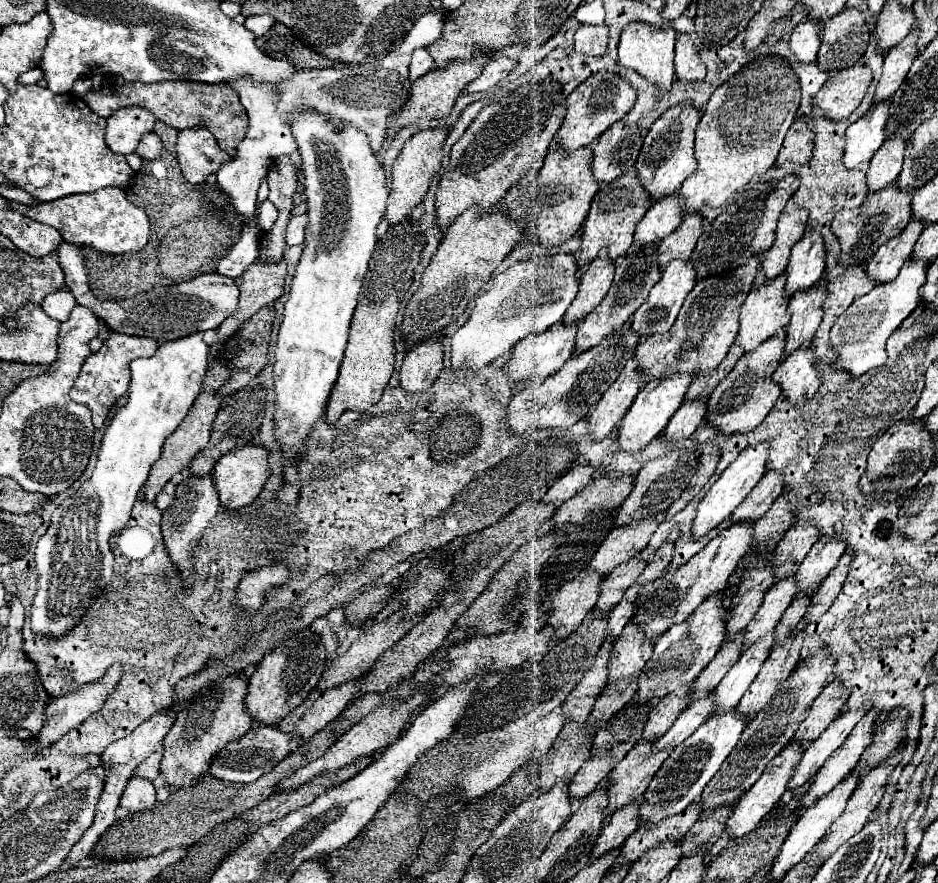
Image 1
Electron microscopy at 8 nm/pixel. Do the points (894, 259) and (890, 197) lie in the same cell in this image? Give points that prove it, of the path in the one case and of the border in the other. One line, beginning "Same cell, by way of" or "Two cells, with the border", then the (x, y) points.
Two cells, with the border (865, 266), (873, 259), (877, 250), (882, 245), (885, 245), (885, 242), (901, 234), (913, 219)

